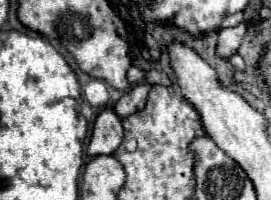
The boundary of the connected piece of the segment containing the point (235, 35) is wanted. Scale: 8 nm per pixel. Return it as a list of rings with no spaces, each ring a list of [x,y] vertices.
[[[241,23],[241,25],[231,27],[231,29],[219,29],[215,53],[221,59],[231,59],[239,51],[239,45],[241,45],[245,33],[247,33],[247,23]]]

